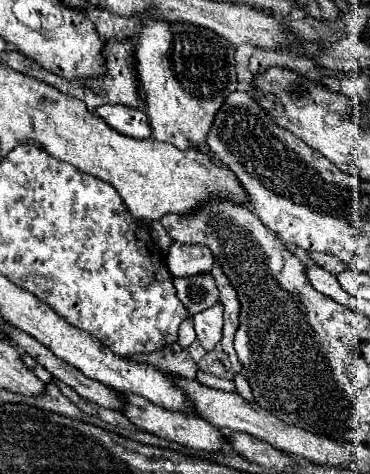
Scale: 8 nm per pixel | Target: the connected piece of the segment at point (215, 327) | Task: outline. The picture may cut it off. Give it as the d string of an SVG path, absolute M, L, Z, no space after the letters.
M214 304L214 308L202 310L192 316L194 330L198 342L206 352L210 352L222 340L222 304Z

